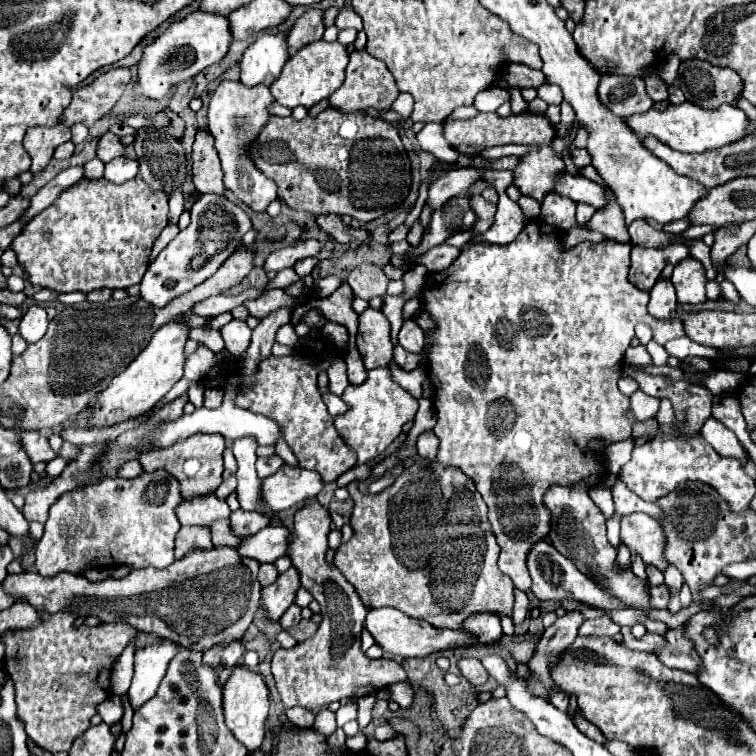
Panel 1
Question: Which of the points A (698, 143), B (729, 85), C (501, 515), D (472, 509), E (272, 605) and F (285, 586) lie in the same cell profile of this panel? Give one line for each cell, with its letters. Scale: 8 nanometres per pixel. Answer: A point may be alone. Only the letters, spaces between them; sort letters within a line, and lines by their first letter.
A
B
C
D
E F

